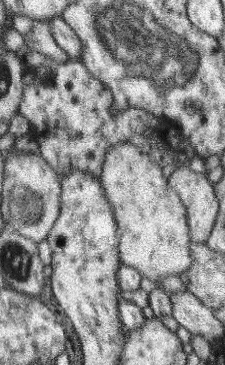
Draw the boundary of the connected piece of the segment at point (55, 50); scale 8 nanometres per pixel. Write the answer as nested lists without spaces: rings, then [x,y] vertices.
[[[50,20],[35,22],[34,27],[26,36],[23,36],[25,44],[32,51],[44,54],[54,61],[54,64],[63,64],[69,60],[69,56],[56,45],[50,31]]]

